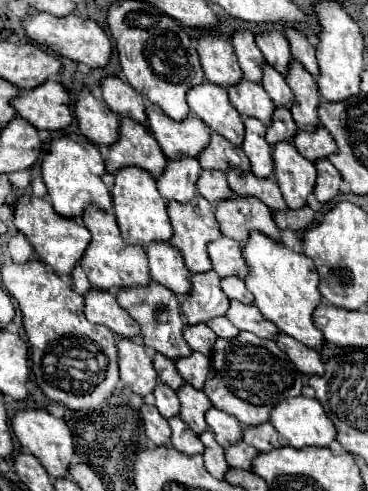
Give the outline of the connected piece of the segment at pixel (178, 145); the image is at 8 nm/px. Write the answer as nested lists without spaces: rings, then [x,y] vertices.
[[[148,104],[146,106],[146,114],[148,114],[148,124],[150,124],[150,130],[156,138],[156,142],[160,144],[164,156],[168,160],[180,160],[180,158],[198,158],[198,154],[210,144],[210,130],[208,126],[204,126],[204,122],[200,122],[198,118],[188,118],[188,122],[172,122],[172,118],[168,118],[158,106],[152,106]]]

